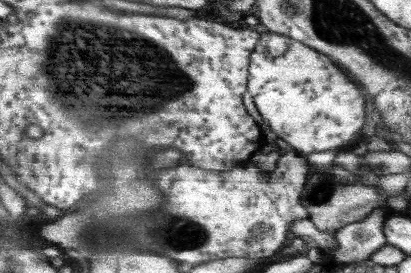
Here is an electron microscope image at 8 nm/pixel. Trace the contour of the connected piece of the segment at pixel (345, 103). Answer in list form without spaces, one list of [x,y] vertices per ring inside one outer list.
[[[275,32],[260,35],[257,47],[251,53],[250,83],[247,88],[257,111],[269,123],[271,134],[274,137],[277,135],[302,155],[326,150],[349,151],[339,147],[349,147],[349,143],[353,145],[358,143],[357,139],[361,139],[361,127],[365,121],[365,99],[361,91],[329,61],[327,55],[295,38]]]

